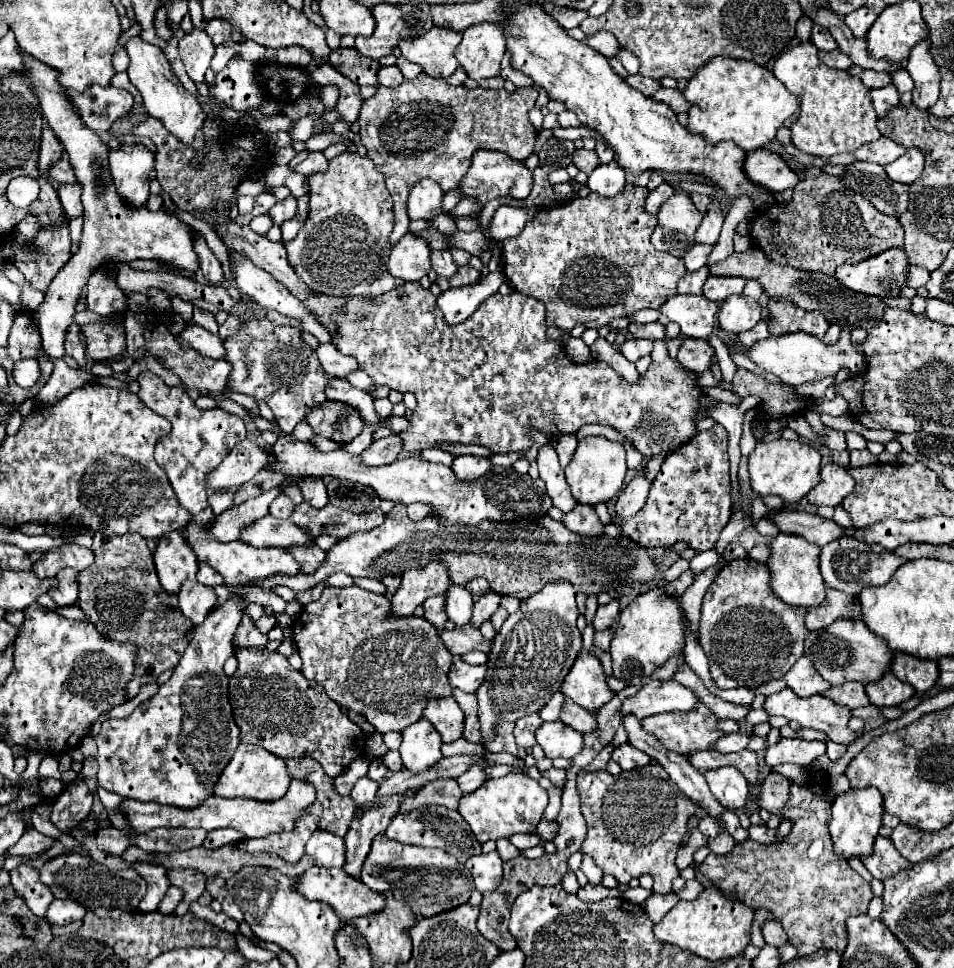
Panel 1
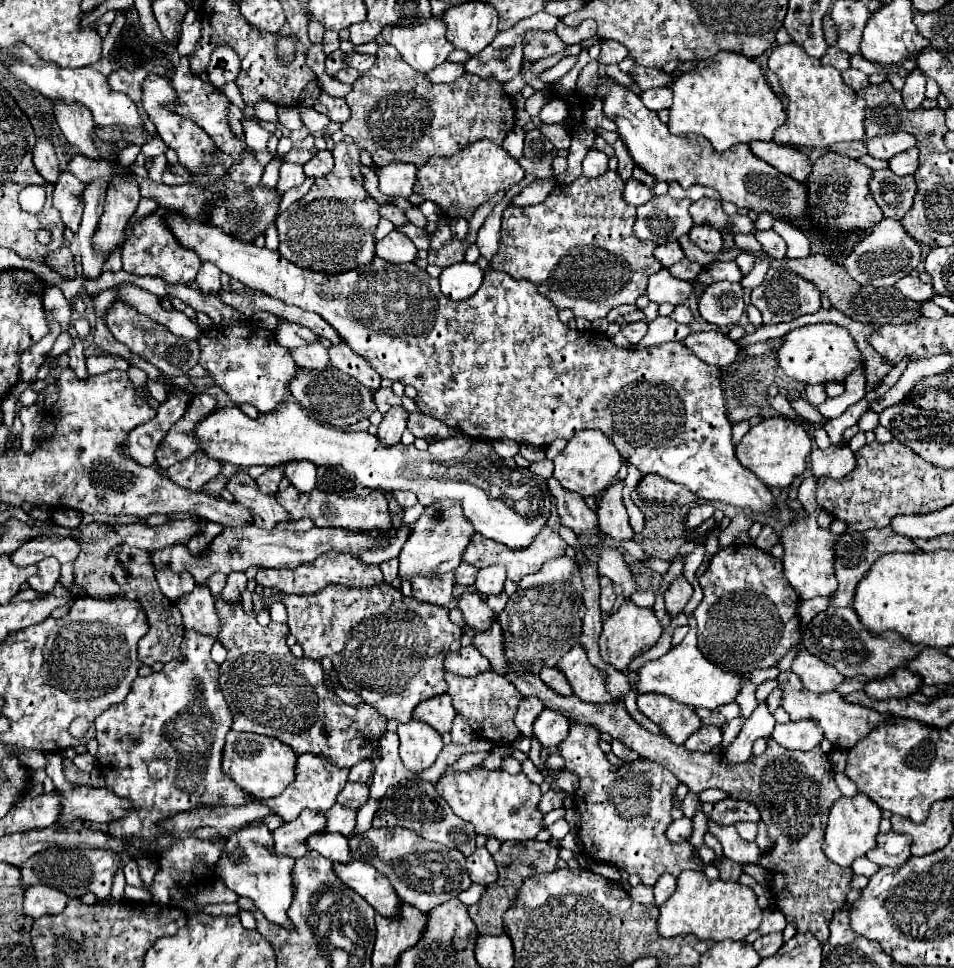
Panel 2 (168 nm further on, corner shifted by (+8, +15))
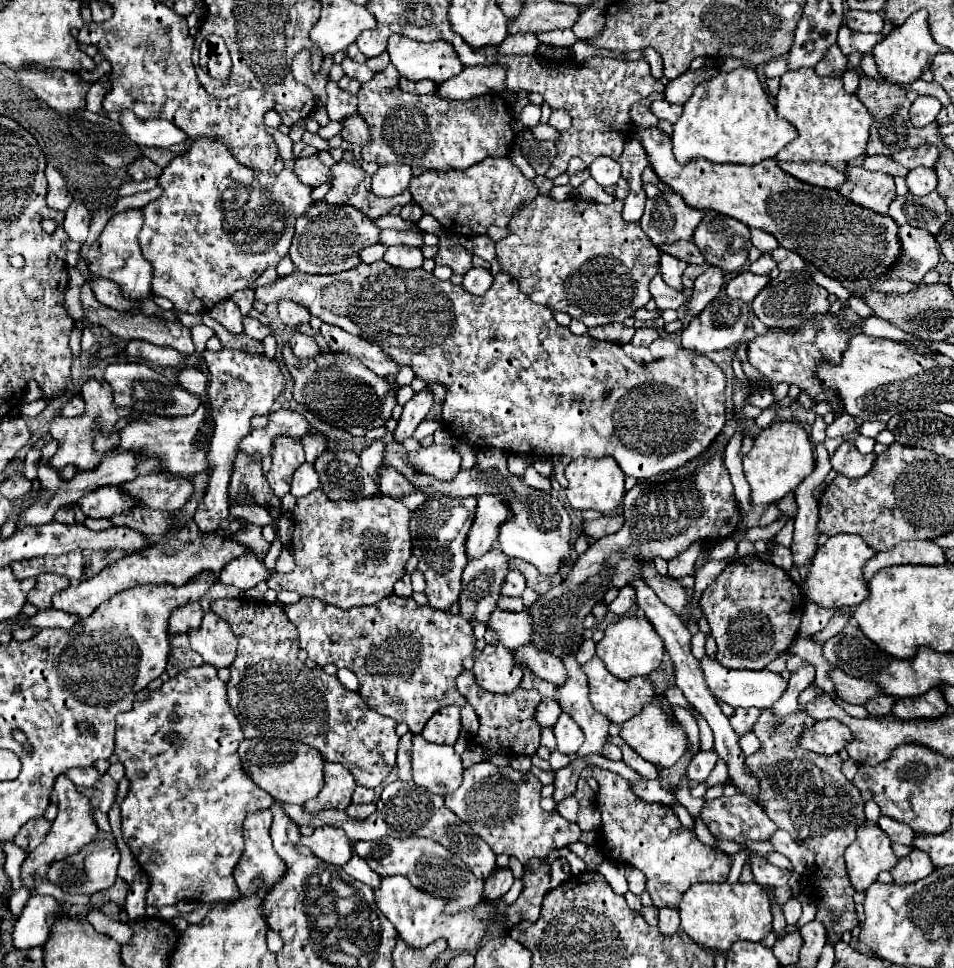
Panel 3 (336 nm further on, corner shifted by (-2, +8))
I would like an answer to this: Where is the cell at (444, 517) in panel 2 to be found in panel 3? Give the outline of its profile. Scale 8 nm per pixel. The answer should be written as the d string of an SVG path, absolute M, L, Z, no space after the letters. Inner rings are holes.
M481 495L477 499L475 519L465 541L469 561L483 557L491 547L497 545L497 529L505 519L509 519L509 511L495 495Z

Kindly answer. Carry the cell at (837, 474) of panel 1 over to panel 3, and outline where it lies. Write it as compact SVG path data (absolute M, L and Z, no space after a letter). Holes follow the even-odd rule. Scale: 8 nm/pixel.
M843 443L831 457L831 467L845 477L863 477L869 473L875 455L861 455L855 445Z

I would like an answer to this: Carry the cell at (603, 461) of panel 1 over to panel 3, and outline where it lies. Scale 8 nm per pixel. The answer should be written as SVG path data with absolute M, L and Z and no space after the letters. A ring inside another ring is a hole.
M579 457L571 461L565 469L565 477L569 481L567 485L567 499L571 507L575 509L597 509L601 513L611 513L621 505L621 499L625 495L625 473L617 465L615 459L611 457L601 457L601 459L587 459Z

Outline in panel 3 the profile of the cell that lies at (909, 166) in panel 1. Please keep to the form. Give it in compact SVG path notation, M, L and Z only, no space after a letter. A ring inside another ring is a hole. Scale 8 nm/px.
M915 167L909 171L907 175L907 187L913 195L927 195L929 191L935 191L935 185L937 185L937 175L933 169L927 169L927 167Z

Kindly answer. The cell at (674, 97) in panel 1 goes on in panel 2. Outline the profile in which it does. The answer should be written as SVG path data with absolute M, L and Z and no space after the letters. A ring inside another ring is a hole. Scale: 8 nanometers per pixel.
M651 88L641 94L641 100L649 110L659 112L659 110L671 106L671 96L673 96L671 88Z

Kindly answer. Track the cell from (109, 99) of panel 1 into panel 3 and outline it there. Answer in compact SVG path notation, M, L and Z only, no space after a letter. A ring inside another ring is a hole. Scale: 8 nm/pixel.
M131 109L119 111L119 125L123 133L137 145L147 145L147 147L171 147L187 141L187 135L179 131L171 121L165 119L151 119L143 121L135 117Z

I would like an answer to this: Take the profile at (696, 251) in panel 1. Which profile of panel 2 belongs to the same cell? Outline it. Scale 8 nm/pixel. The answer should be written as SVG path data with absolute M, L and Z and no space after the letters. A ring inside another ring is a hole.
M667 242L667 244L657 246L655 252L653 252L653 256L661 262L661 266L669 268L669 266L677 264L685 254L683 254L683 250L681 250L681 246L677 242Z

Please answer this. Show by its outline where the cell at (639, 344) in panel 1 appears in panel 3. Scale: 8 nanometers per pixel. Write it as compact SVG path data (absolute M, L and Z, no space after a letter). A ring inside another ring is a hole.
M639 327L631 339L635 347L649 347L659 337L659 331L653 327Z

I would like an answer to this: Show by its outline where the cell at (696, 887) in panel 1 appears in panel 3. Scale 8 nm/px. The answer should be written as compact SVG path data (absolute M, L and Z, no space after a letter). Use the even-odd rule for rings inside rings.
M675 907L659 909L659 931L663 935L673 935L679 931L679 911Z

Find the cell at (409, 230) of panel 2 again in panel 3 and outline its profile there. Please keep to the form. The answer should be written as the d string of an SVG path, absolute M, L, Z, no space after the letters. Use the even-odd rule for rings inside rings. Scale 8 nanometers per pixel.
M385 229L385 231L381 231L379 241L385 243L385 245L415 245L415 247L423 247L423 237L421 237L421 233L415 233L415 231Z

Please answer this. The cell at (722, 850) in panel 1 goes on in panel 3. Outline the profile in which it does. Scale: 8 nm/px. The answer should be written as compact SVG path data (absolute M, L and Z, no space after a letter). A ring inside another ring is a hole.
M749 857L749 865L751 865L751 873L755 875L755 883L759 883L759 885L779 887L779 885L787 885L787 881L789 881L787 869L779 869L763 857Z

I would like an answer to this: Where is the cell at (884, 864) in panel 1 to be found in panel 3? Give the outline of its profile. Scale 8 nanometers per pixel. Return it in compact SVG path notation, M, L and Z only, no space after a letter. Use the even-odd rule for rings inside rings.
M911 849L911 853L907 857L901 857L899 863L891 869L893 881L897 885L903 883L915 883L927 875L933 873L933 863L931 859L927 859L927 853L919 851L919 849Z

